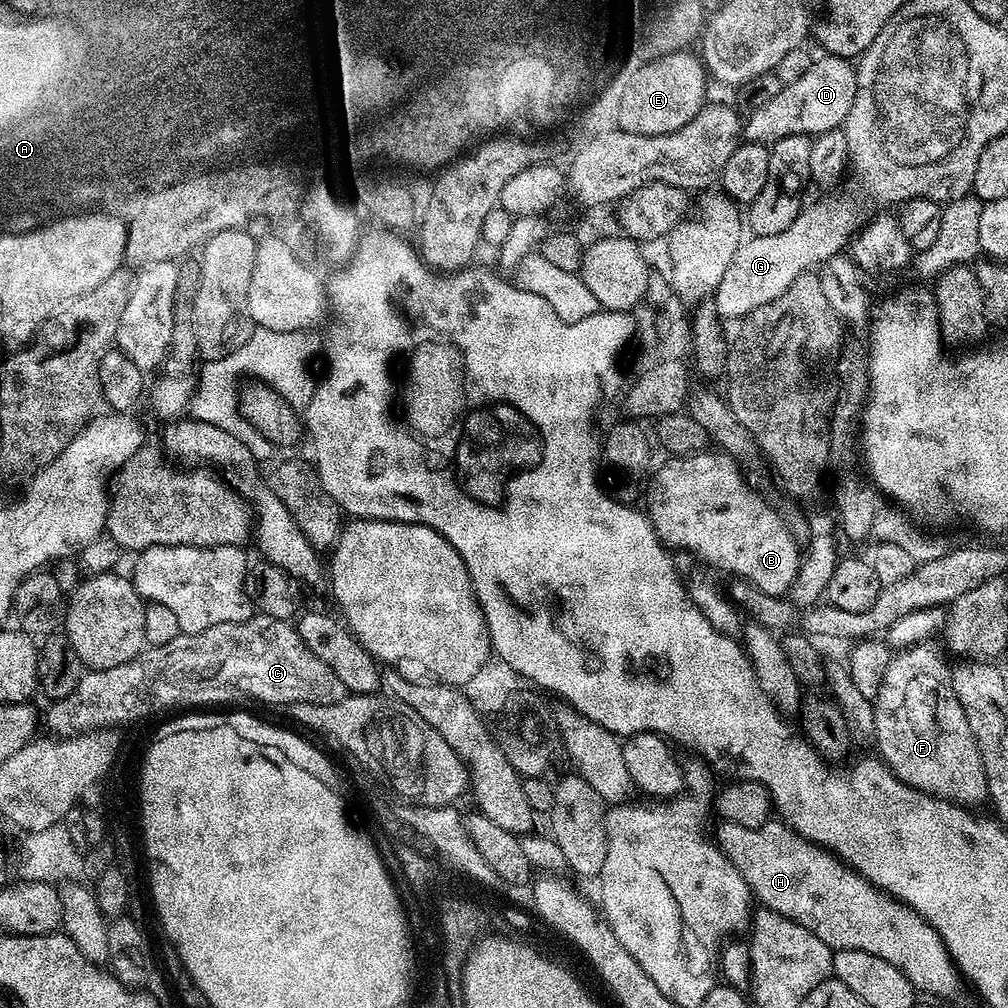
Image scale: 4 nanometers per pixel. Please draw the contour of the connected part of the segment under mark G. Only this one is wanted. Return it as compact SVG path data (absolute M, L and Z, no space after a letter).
M820 200L817 204L801 207L798 218L782 230L782 234L752 236L741 243L726 274L714 293L717 317L742 316L748 308L776 300L803 272L813 271L833 256L845 251L861 227L862 219L848 200Z

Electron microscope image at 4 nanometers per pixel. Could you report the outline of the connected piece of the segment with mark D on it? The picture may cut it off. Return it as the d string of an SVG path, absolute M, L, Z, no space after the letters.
M821 55L797 81L785 84L777 97L753 109L743 121L742 136L747 143L771 146L790 136L817 136L839 129L854 104L857 93L855 65L846 58Z

